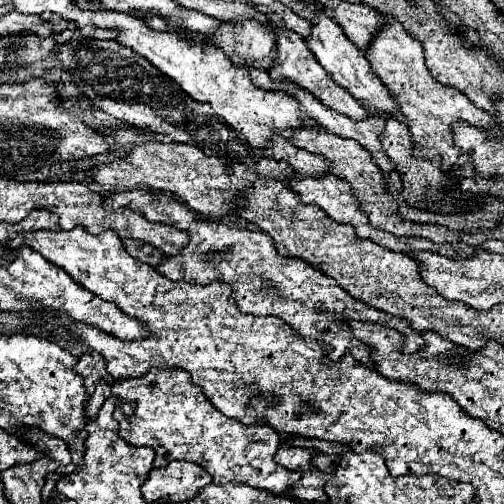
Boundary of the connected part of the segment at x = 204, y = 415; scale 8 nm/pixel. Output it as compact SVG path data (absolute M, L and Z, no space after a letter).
M150 370L146 376L134 380L116 380L106 384L100 380L96 392L86 402L87 418L96 418L101 406L110 396L118 396L126 402L136 402L134 414L120 424L120 436L132 446L148 446L156 452L154 466L166 466L172 460L190 460L200 464L214 482L242 482L252 488L266 490L270 494L282 494L302 478L300 472L292 472L274 462L274 454L282 436L266 422L244 424L236 418L224 416L214 404L192 384L186 370Z

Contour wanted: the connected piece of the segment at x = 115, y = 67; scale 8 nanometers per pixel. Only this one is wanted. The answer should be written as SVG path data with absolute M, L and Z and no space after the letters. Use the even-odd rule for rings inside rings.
M78 36L58 46L56 58L60 60L62 68L72 76L74 86L86 98L90 98L94 106L136 128L166 134L174 142L196 146L208 156L228 158L232 162L254 164L258 158L266 156L274 160L286 160L296 172L304 176L310 176L310 172L328 172L330 168L330 164L318 154L310 154L308 150L290 144L284 134L274 138L272 146L268 148L252 148L240 132L234 132L234 128L230 128L222 120L208 118L206 104L200 104L186 96L186 92L178 90L178 84L174 80L158 72L150 62L134 54L130 48L118 46L114 40L94 40Z

